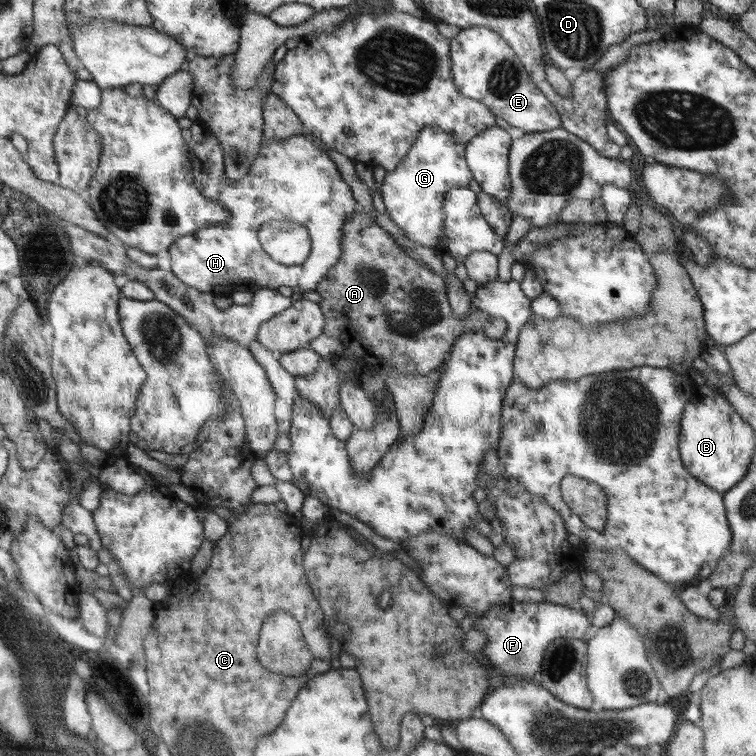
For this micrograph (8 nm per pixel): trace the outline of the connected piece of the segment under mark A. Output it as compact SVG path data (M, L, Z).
M366 213L352 215L344 224L344 252L340 260L328 270L316 292L321 296L321 305L326 324L323 334L339 340L350 349L359 362L376 370L381 375L391 370L410 376L429 375L436 371L449 358L449 352L458 338L466 331L480 330L492 340L500 340L506 334L507 322L503 318L494 318L488 312L472 309L465 318L457 316L446 300L446 288L438 273L428 269L412 259L378 223Z

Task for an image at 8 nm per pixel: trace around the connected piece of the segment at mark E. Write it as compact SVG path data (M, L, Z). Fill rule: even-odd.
M483 26L460 29L450 40L450 45L453 83L466 98L482 102L490 112L506 120L510 127L524 133L550 132L562 126L561 114L534 85L521 57L499 33Z

